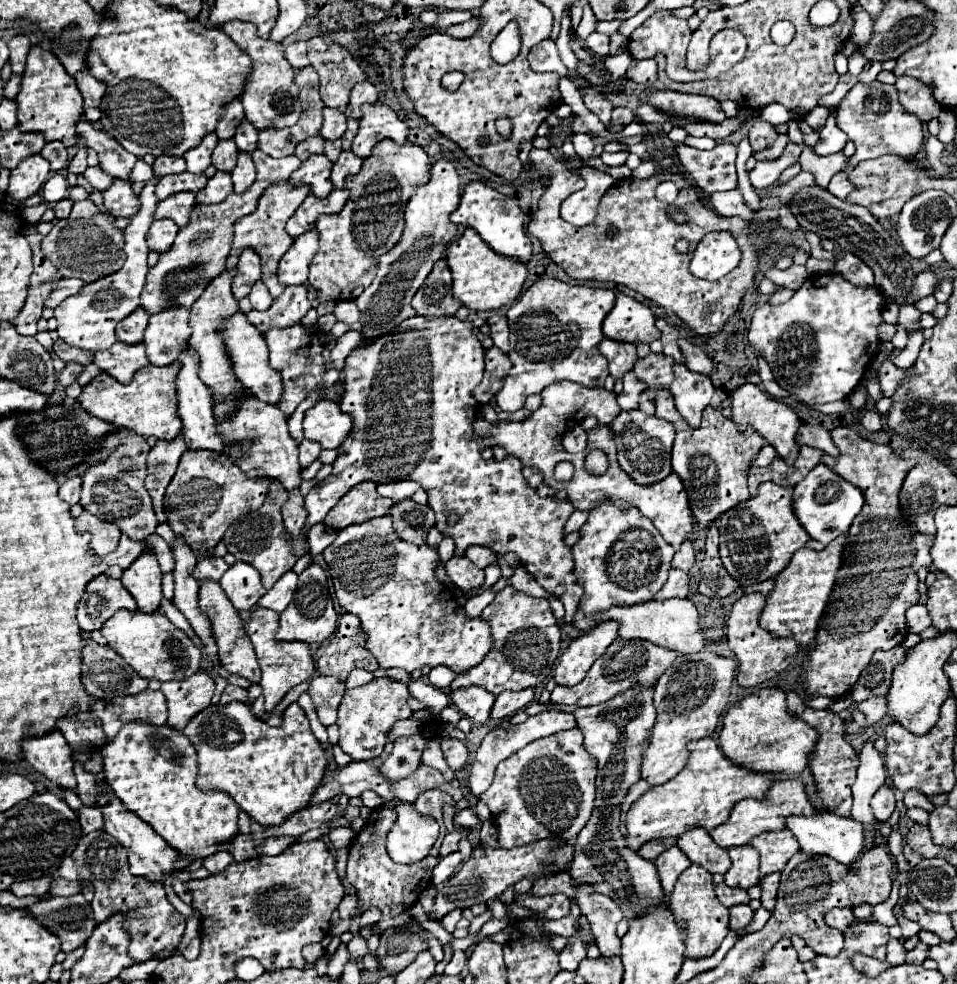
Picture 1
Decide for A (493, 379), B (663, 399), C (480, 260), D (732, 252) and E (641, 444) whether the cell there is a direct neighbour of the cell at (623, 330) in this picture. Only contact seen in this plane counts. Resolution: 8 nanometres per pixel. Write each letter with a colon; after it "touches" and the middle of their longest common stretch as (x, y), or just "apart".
A: apart
B: apart
C: apart
D: apart
E: apart

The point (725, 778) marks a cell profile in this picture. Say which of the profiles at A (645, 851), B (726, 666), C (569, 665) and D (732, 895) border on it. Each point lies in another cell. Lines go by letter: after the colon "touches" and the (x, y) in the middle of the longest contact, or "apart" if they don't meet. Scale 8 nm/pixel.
A: touches (656, 838)
B: touches (687, 760)
C: apart
D: apart

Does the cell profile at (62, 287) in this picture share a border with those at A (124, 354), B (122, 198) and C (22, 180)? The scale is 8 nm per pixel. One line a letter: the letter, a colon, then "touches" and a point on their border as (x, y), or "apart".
A: apart
B: apart
C: apart

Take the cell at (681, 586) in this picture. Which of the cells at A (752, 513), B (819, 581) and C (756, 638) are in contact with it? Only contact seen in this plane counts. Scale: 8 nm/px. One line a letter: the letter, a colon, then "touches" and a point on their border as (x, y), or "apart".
A: apart
B: apart
C: apart

